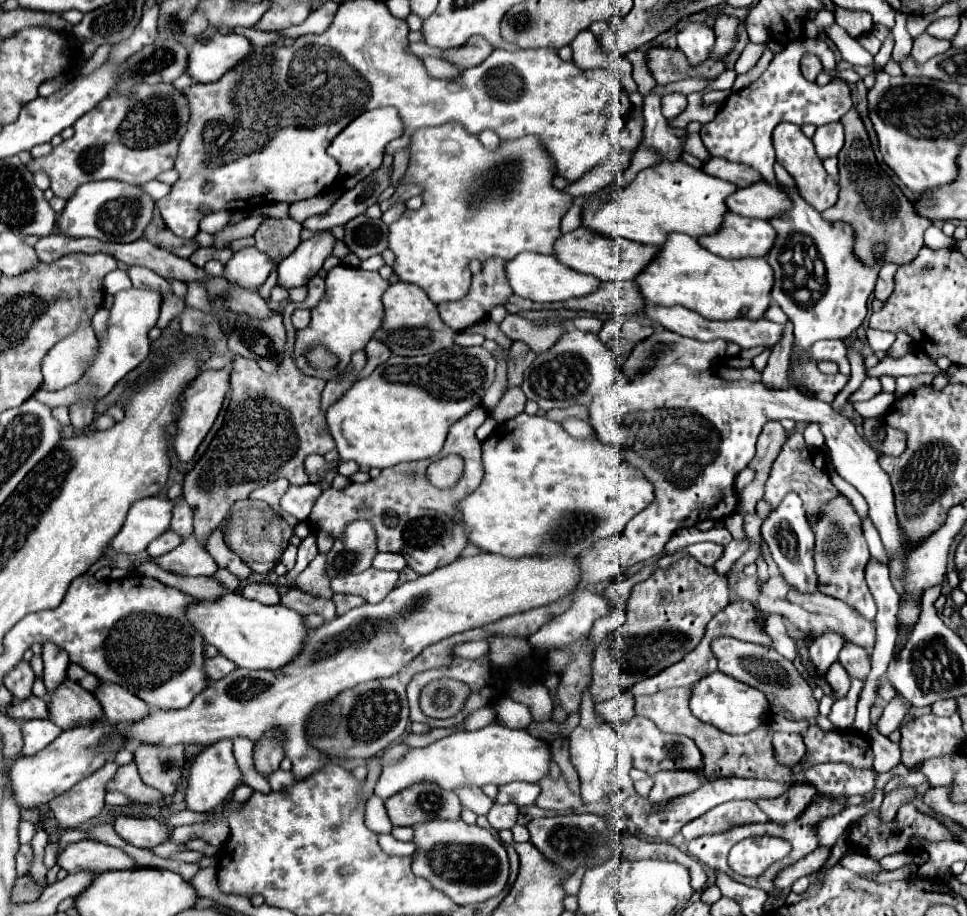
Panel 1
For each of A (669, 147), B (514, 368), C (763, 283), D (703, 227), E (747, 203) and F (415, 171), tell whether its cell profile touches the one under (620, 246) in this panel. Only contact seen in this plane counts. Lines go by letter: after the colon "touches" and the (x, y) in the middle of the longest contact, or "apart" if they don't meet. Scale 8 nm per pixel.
A: apart
B: apart
C: touches (647, 263)
D: touches (618, 237)
E: apart
F: touches (554, 242)

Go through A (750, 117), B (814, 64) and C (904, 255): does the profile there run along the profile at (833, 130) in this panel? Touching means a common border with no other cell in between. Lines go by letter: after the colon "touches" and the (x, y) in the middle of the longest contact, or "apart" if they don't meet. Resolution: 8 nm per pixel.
A: touches (828, 122)
B: apart
C: touches (844, 137)

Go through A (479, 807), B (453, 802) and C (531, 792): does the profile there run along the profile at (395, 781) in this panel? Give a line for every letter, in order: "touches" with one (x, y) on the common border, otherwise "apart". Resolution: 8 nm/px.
A: touches (469, 786)
B: touches (421, 783)
C: touches (518, 781)

